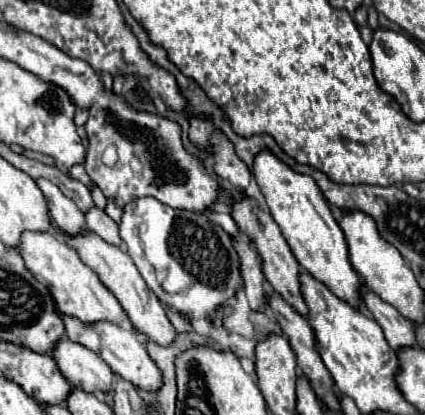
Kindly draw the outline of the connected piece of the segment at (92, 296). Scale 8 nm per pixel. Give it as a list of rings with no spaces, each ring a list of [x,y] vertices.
[[[22,232],[22,240],[20,240],[16,250],[22,256],[26,268],[34,274],[34,278],[50,290],[50,294],[52,294],[52,298],[56,302],[56,308],[60,312],[76,316],[82,322],[110,320],[114,324],[120,324],[120,320],[128,320],[128,316],[122,310],[120,302],[100,282],[98,274],[94,270],[90,270],[78,258],[76,250],[70,248],[64,240],[58,240],[50,232]]]

